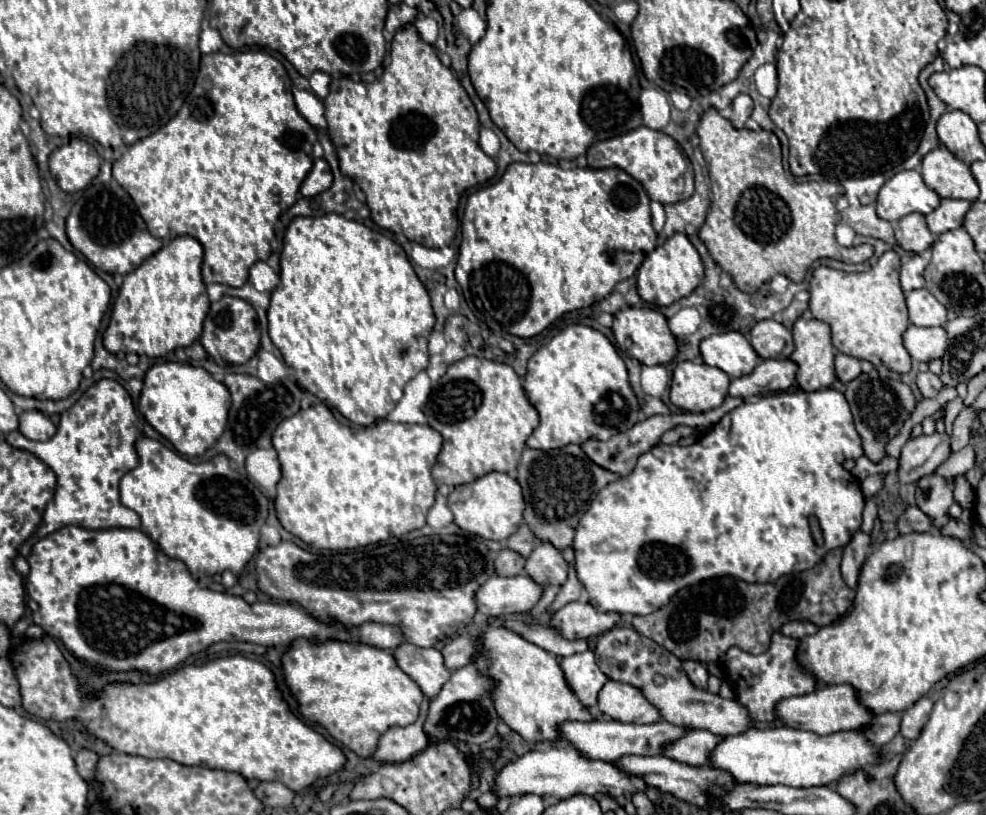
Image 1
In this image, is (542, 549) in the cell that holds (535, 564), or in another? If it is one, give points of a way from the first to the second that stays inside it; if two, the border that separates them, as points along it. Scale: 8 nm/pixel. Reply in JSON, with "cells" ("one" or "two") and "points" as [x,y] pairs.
{"cells":"one","points":[[536,557]]}

